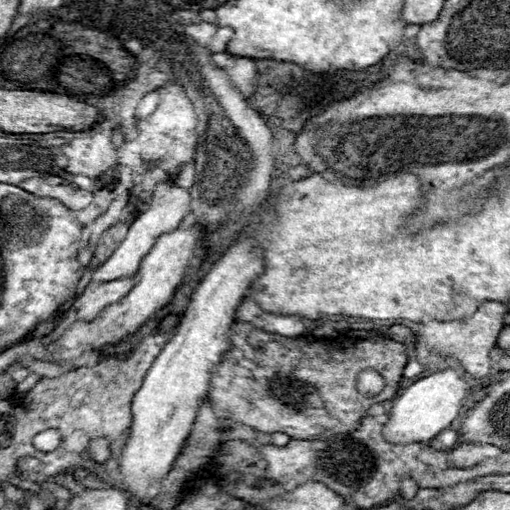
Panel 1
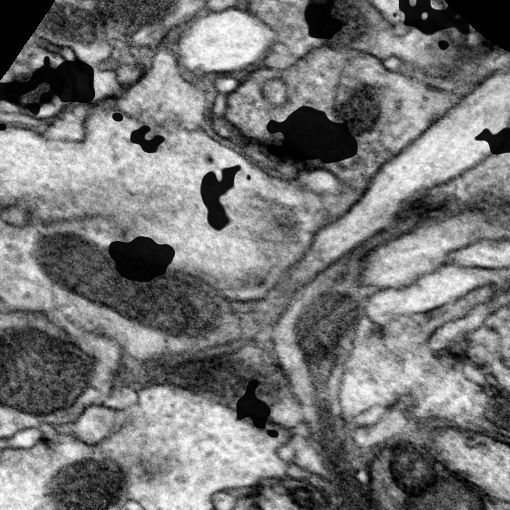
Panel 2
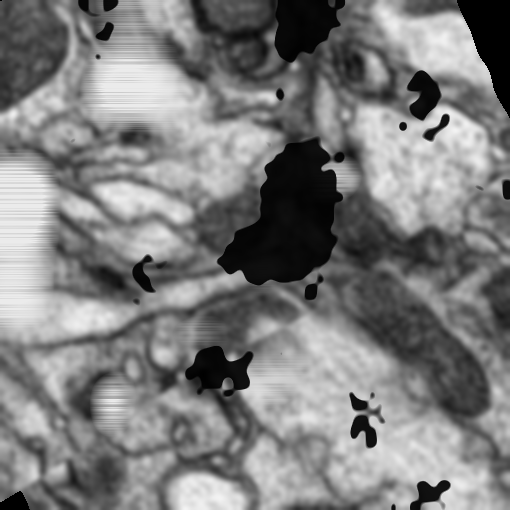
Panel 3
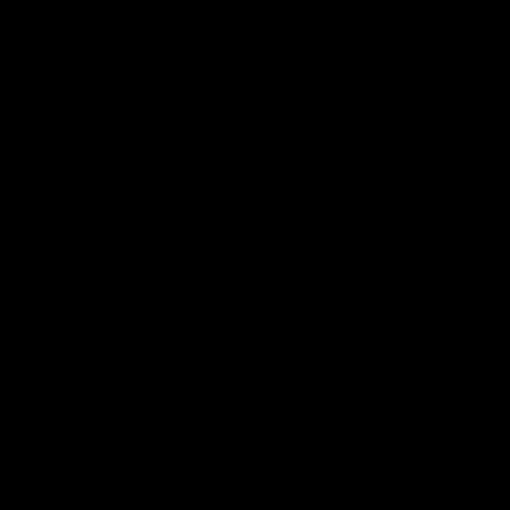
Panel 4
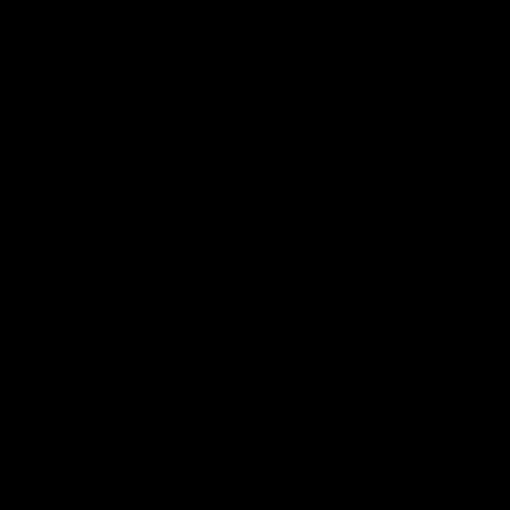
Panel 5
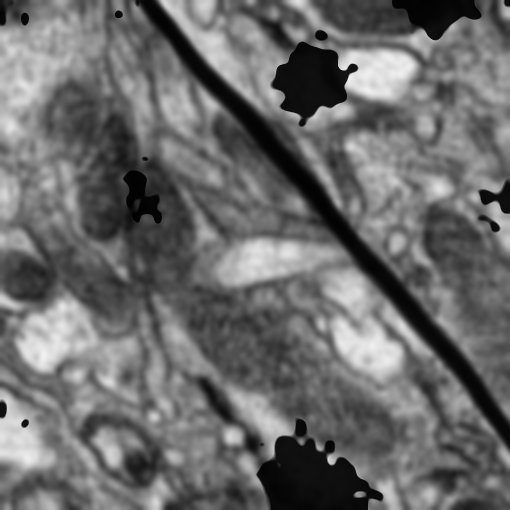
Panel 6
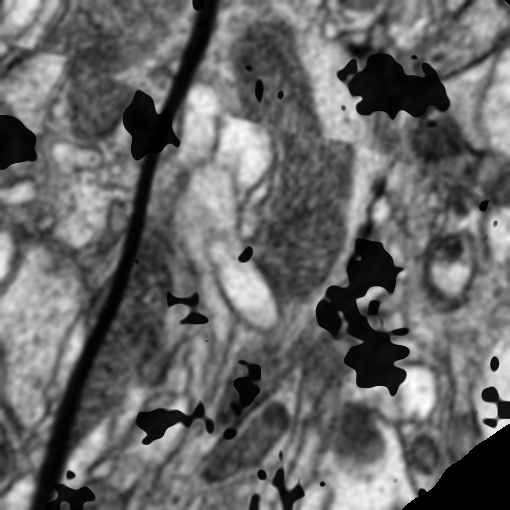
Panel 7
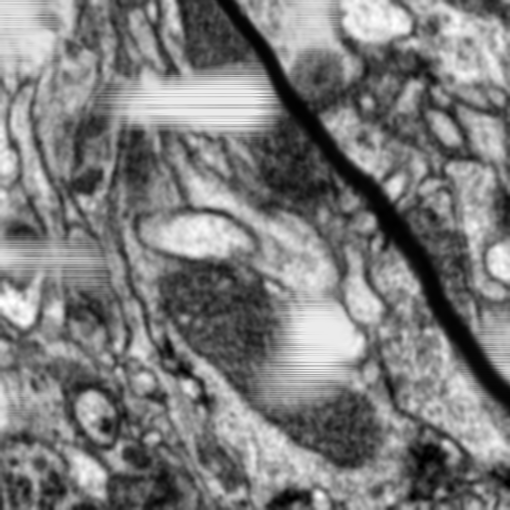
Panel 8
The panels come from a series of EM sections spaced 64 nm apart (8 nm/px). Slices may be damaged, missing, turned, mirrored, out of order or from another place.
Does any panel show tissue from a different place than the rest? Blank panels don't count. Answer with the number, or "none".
none

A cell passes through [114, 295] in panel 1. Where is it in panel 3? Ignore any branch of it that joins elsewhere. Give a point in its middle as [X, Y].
[75, 207]

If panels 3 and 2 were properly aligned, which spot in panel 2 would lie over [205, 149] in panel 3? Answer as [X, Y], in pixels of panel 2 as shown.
[392, 368]

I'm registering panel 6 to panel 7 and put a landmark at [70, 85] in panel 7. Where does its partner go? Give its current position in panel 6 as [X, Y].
[485, 244]

